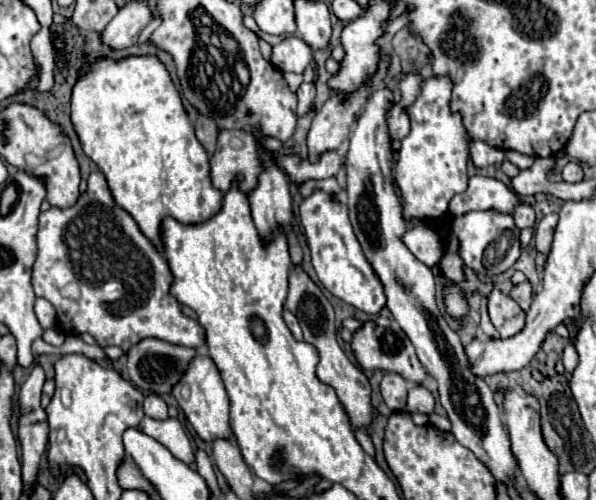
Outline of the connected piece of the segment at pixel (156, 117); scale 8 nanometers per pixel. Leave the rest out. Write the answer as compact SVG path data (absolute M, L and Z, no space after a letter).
M127 55L123 59L101 57L85 61L71 91L71 121L85 155L89 155L105 175L117 205L137 221L139 229L149 237L149 241L153 241L157 251L163 251L159 239L163 217L171 215L189 225L207 221L221 209L223 193L213 189L209 181L207 151L197 141L179 91L157 55Z

